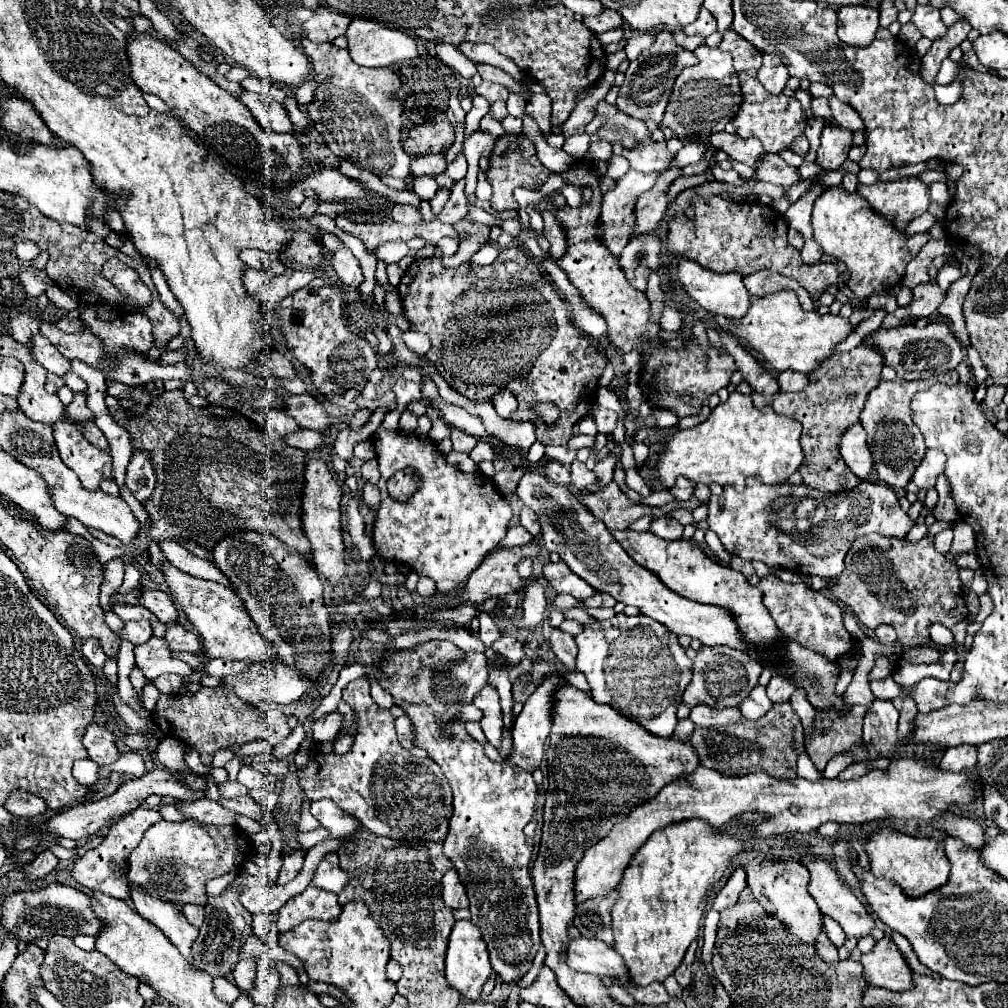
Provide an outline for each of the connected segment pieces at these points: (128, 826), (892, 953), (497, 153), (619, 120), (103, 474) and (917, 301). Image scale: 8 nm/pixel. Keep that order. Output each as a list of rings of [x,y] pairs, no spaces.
[[[139,807],[132,813],[128,813],[114,824],[109,830],[109,834],[105,837],[103,843],[99,843],[99,847],[88,850],[82,857],[79,858],[79,863],[75,863],[71,875],[73,879],[91,889],[91,891],[101,891],[101,893],[107,893],[115,899],[123,899],[127,901],[129,899],[129,881],[127,881],[127,857],[129,853],[141,843],[141,837],[143,833],[155,825],[157,821],[161,821],[161,815],[159,811],[155,809],[147,809],[147,807]]]
[[[883,937],[875,943],[875,947],[869,953],[863,953],[861,957],[863,965],[863,977],[871,981],[873,987],[903,991],[913,987],[911,981],[911,969],[907,961],[903,959],[897,945],[891,941],[891,937]]]
[[[505,133],[501,137],[497,137],[495,141],[495,147],[491,151],[491,159],[489,159],[489,169],[487,169],[487,181],[491,183],[493,187],[493,195],[491,195],[491,209],[495,211],[505,211],[505,209],[519,209],[517,207],[517,201],[513,197],[513,189],[515,187],[525,187],[529,191],[539,191],[543,187],[543,183],[547,181],[549,175],[553,175],[553,171],[549,171],[537,157],[537,151],[535,151],[535,143],[519,133],[519,135],[513,135],[513,133]]]
[[[605,101],[599,103],[597,115],[605,115],[607,123],[601,127],[601,131],[595,133],[593,141],[597,141],[597,139],[611,141],[613,143],[613,153],[625,157],[635,171],[641,171],[641,173],[665,173],[671,167],[671,163],[675,159],[675,153],[669,153],[665,143],[655,143],[651,139],[651,133],[649,133],[647,125],[643,121],[633,119],[629,115],[623,115],[617,107],[613,107],[613,105],[605,103]]]
[[[71,421],[57,423],[55,429],[53,429],[53,435],[55,435],[55,441],[57,441],[59,455],[61,455],[63,463],[77,473],[77,477],[79,477],[79,481],[85,489],[99,489],[101,481],[111,477],[111,455],[103,453],[103,451],[97,451],[93,445],[89,445],[89,441],[81,435],[81,431]]]
[[[935,281],[917,285],[913,295],[913,301],[909,303],[909,307],[899,307],[895,313],[889,313],[883,319],[883,327],[891,329],[897,325],[905,325],[911,319],[921,319],[921,317],[931,317],[937,313],[937,307],[943,303],[943,299],[947,297],[947,291],[941,289]]]

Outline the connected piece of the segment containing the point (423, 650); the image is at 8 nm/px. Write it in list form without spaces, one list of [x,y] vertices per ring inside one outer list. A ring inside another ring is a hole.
[[[429,641],[423,645],[415,645],[411,649],[395,651],[387,649],[381,657],[379,671],[387,675],[387,681],[379,681],[379,685],[391,693],[393,703],[405,709],[407,717],[413,725],[413,743],[427,751],[427,755],[443,769],[451,791],[453,791],[453,815],[449,819],[449,835],[443,843],[445,855],[453,861],[455,871],[459,873],[467,897],[471,901],[471,923],[477,925],[483,933],[483,939],[489,949],[493,971],[507,983],[519,979],[525,971],[529,971],[533,955],[541,947],[539,937],[539,909],[537,897],[531,881],[531,861],[533,861],[533,839],[525,837],[523,827],[531,821],[537,801],[537,785],[533,775],[525,769],[519,769],[509,763],[495,763],[485,755],[481,743],[477,743],[467,731],[465,723],[457,721],[463,705],[471,703],[473,697],[487,685],[487,657],[485,653],[471,651],[467,653],[467,661],[459,661],[459,665],[451,665],[451,657],[461,653],[451,641]],[[489,931],[511,931],[505,935],[493,937]]]

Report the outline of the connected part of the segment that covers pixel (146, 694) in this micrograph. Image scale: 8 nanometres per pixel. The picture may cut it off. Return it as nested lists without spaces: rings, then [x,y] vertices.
[[[147,685],[143,688],[142,694],[145,710],[152,713],[161,692],[153,685]]]

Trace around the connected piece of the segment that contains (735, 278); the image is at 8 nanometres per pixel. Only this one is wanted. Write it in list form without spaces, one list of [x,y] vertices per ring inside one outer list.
[[[681,257],[679,265],[677,265],[677,277],[679,277],[679,283],[683,285],[683,289],[687,291],[687,295],[691,299],[695,299],[703,309],[707,309],[711,313],[741,319],[743,313],[747,313],[747,309],[751,305],[749,293],[747,293],[747,289],[743,285],[743,275],[739,275],[739,273],[719,275],[719,273],[713,273],[709,269],[703,269],[699,263],[695,263],[691,259]]]

